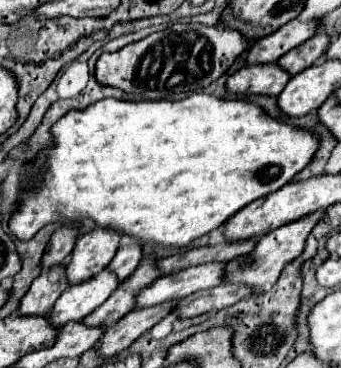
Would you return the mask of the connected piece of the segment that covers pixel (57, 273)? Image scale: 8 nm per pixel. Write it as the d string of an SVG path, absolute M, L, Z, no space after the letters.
M63 265L43 269L41 275L31 283L29 291L23 295L17 309L19 315L33 315L33 317L47 315L65 289L67 289L67 277Z

